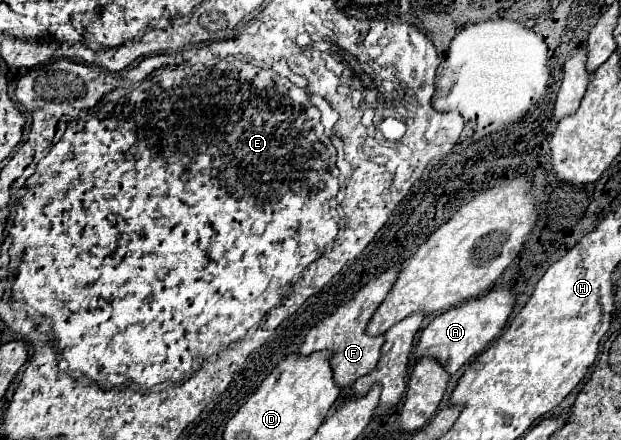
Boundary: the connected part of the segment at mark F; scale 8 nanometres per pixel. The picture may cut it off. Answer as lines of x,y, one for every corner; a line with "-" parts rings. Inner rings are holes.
398,266
390,268
388,272
380,274
378,278
370,280
358,294
356,298
352,298
348,304
340,306
332,316
324,318
322,322
318,322
314,328
310,328
310,332
306,334
304,344
300,346
298,354
300,356
308,356
312,352
320,352
320,350
328,350
332,352
332,372
334,372
334,384
340,390
348,390
358,378
366,376
368,372
372,372
378,364
380,358
380,346
384,342
384,336
366,336
364,328
368,324
368,318
376,312
376,308
382,304
382,300
386,298
386,294
390,292
392,284
396,282
398,276

